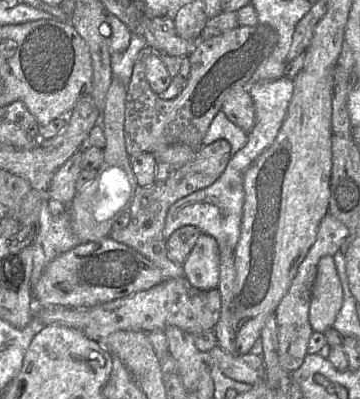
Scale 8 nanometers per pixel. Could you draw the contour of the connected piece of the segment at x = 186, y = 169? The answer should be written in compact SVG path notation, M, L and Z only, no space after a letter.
M224 139L201 146L197 149L193 160L176 168L166 180L155 181L148 187L138 188L128 209L129 224L121 230L112 230L108 236L137 250L152 261L160 268L165 279L184 277L182 265L173 262L168 257L166 240L163 236L166 214L170 206L179 199L211 185L224 171L231 157L231 145Z

